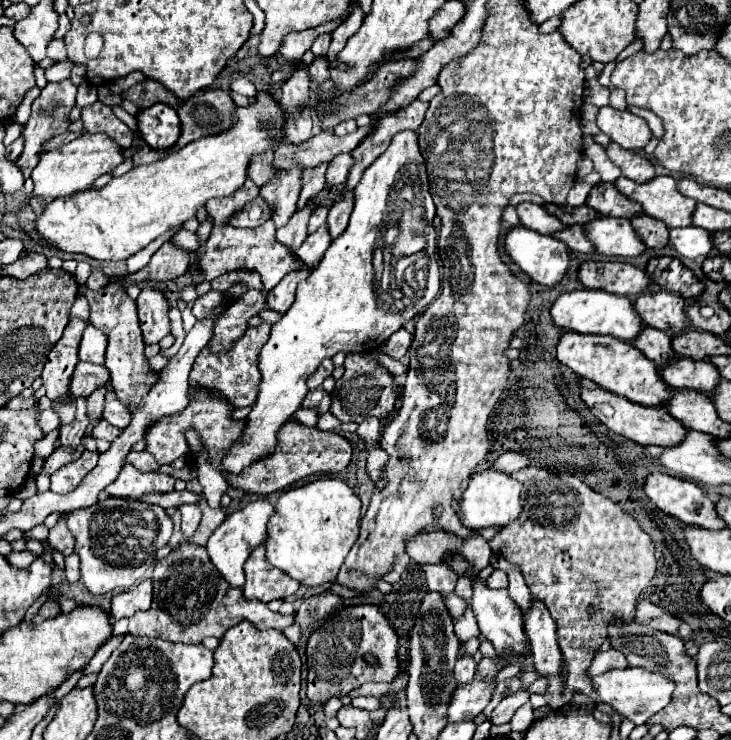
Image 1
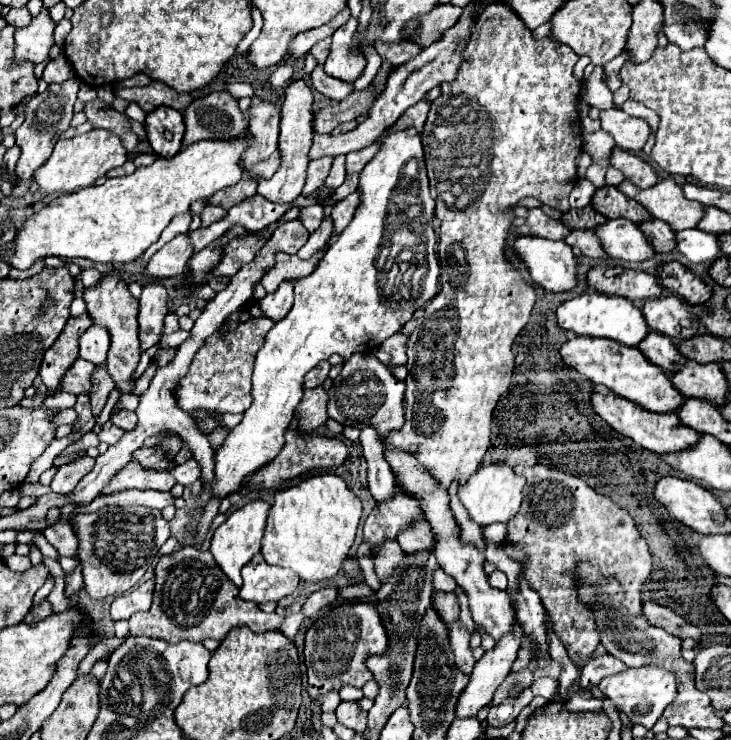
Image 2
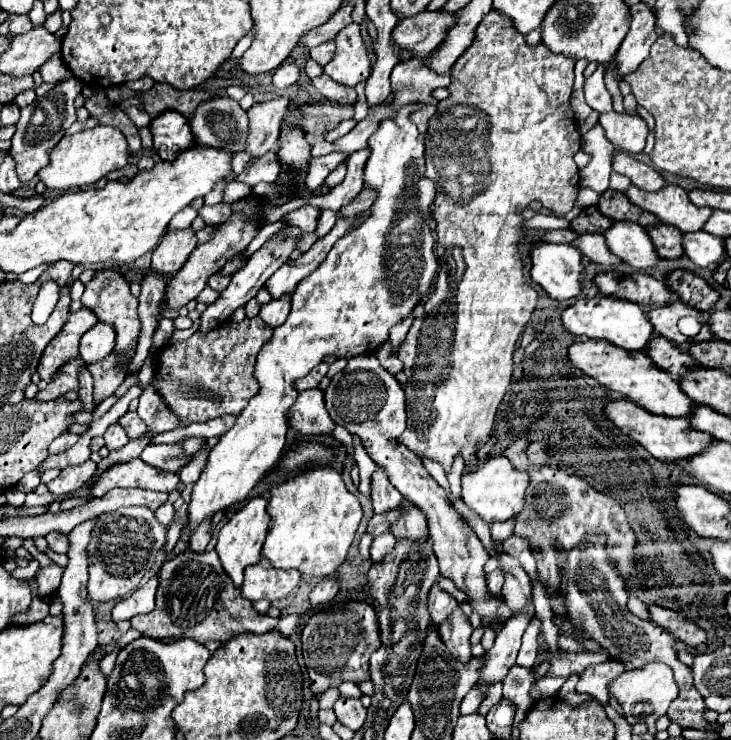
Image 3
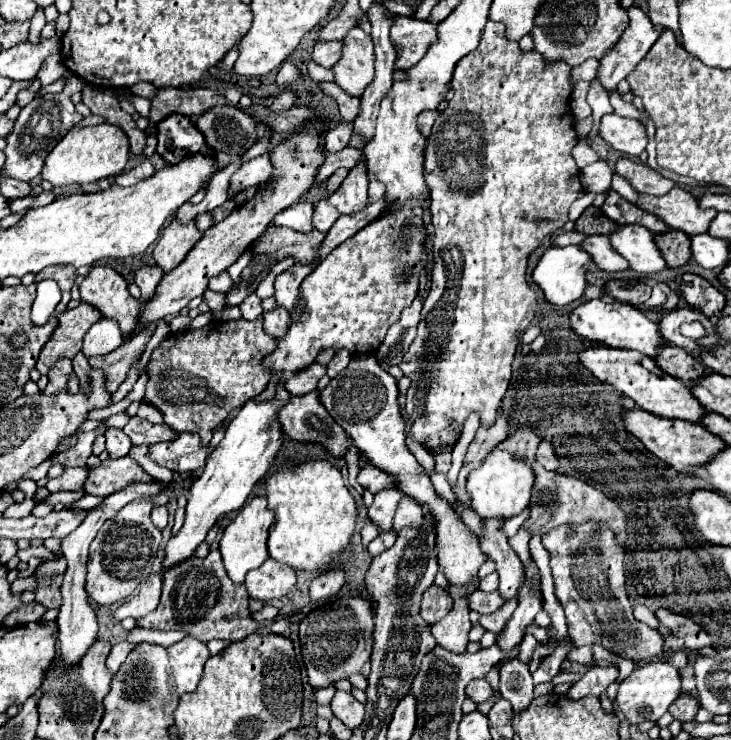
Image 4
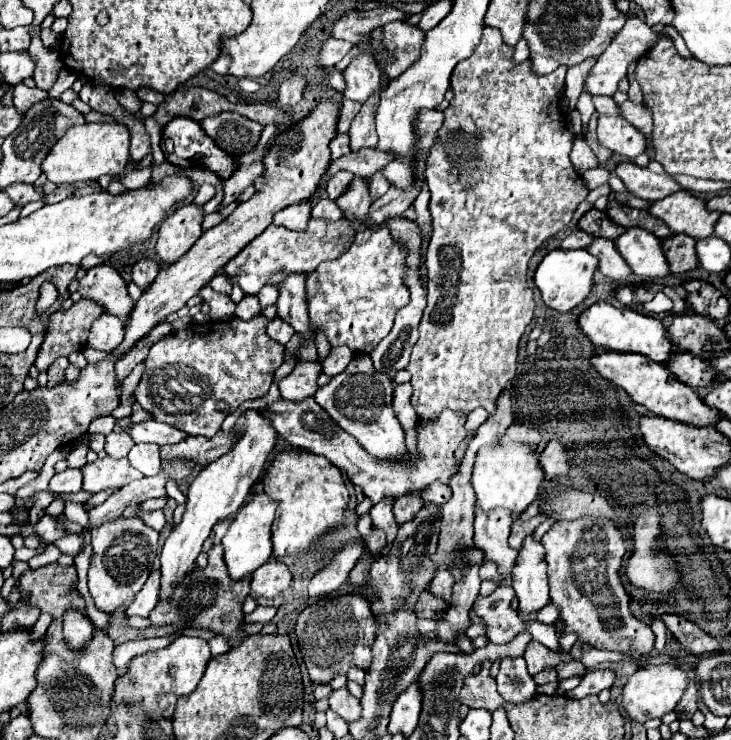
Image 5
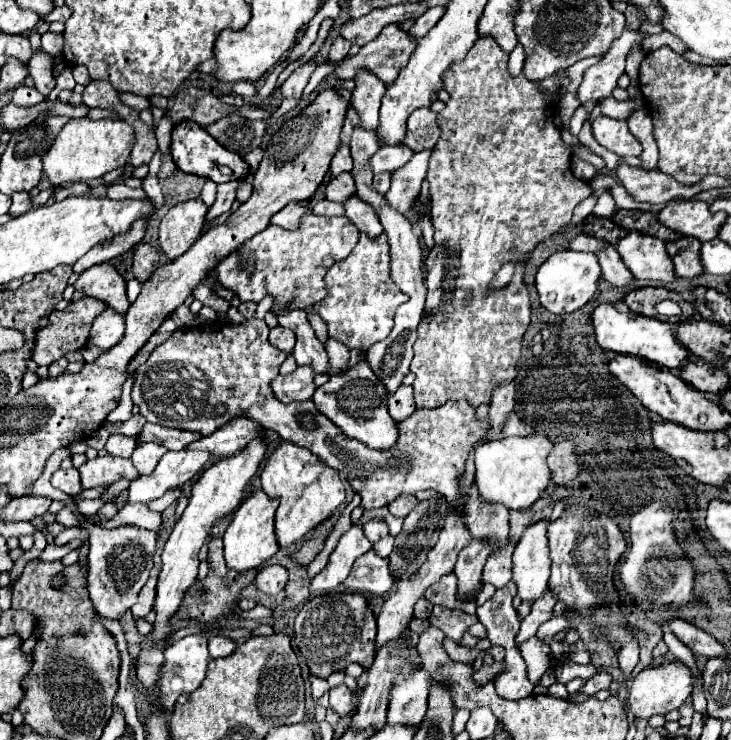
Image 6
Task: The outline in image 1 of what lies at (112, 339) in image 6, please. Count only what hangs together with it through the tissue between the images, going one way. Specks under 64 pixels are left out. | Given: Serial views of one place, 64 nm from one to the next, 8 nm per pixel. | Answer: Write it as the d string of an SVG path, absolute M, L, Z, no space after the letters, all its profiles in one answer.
M88 324L80 342L80 360L92 362L92 364L104 364L104 352L106 352L104 332Z

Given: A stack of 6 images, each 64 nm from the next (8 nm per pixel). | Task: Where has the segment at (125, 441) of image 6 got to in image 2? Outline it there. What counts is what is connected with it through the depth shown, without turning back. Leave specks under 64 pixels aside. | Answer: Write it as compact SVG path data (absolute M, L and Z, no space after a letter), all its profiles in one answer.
M106 422L106 424L102 426L102 430L98 432L98 438L100 438L102 442L106 442L106 444L116 444L116 442L122 438L122 434L124 434L124 430L120 430L118 426L114 426L112 422Z

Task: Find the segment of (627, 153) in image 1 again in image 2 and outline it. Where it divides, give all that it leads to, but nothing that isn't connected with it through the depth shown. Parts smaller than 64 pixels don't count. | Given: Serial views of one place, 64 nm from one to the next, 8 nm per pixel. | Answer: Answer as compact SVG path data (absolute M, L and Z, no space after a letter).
M618 146L610 154L610 166L618 168L626 176L626 180L636 184L638 188L650 188L658 182L658 176L654 172L654 168L646 160L642 160L640 156L636 156L632 152L626 152Z

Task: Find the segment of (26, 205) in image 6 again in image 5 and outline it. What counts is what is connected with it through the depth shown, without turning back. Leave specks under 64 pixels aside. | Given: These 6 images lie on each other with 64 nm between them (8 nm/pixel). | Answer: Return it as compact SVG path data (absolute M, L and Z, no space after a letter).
M10 184L4 192L18 206L24 206L24 204L28 204L32 200L42 200L42 194L38 194L34 190L34 186L30 186L30 184Z

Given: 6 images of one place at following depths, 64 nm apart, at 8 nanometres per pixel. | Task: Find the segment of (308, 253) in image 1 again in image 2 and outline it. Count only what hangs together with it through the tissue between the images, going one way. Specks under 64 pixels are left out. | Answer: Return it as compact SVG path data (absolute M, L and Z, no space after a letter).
M326 214L324 222L320 224L320 228L318 228L316 232L312 232L310 238L308 238L308 242L298 250L298 258L308 260L308 258L312 258L314 254L322 252L322 250L328 246L332 234L334 234L334 230L332 230L332 218L330 218L330 214Z

